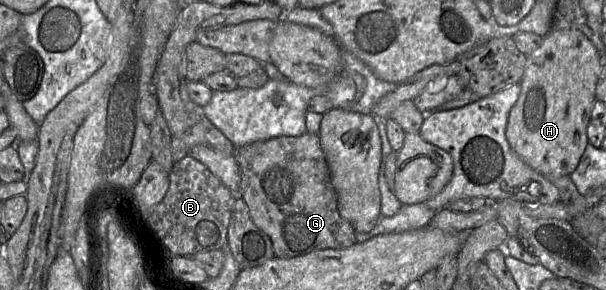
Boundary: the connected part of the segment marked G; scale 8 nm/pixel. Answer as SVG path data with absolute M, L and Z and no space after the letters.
M306 132L300 136L255 141L237 148L234 155L241 173L239 194L235 196L243 198L253 223L269 236L275 257L292 258L315 250L345 249L357 242L354 228L338 212L337 197L319 134Z

